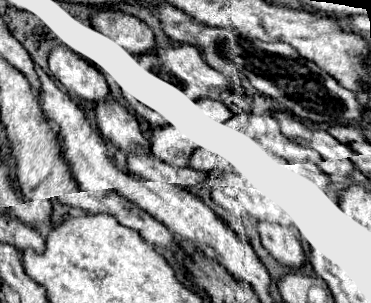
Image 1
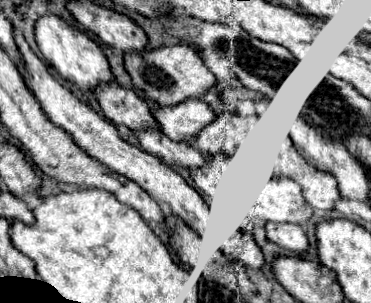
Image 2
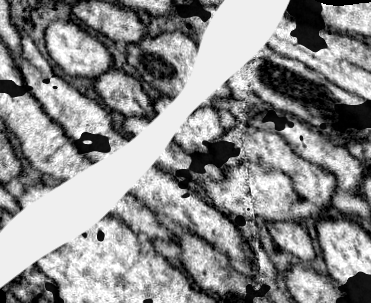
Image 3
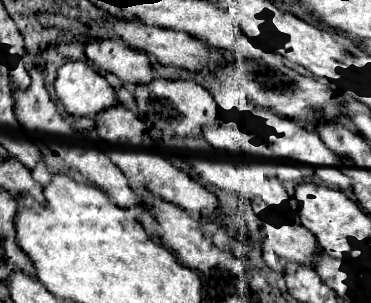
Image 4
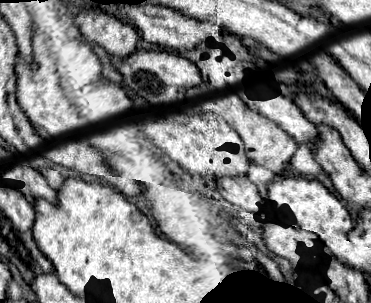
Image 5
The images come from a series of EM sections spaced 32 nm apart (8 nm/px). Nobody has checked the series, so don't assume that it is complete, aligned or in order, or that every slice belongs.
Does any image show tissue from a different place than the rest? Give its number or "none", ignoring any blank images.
none

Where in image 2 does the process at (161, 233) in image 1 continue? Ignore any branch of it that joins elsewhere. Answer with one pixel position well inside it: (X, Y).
(54, 152)

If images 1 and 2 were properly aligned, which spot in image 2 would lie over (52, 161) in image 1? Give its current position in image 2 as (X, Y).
(67, 148)

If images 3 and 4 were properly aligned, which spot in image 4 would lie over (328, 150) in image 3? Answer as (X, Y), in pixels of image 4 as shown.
(304, 143)

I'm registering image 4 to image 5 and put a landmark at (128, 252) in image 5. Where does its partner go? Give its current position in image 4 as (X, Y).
(122, 258)

